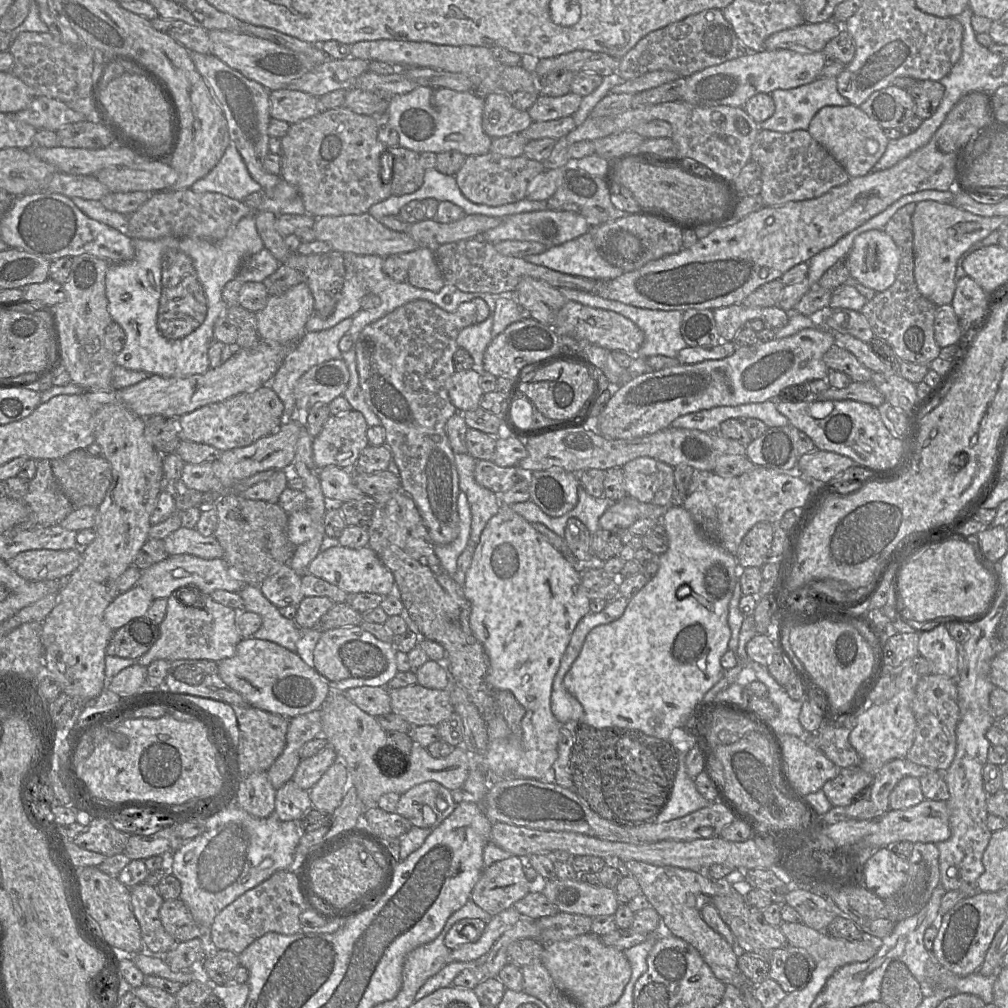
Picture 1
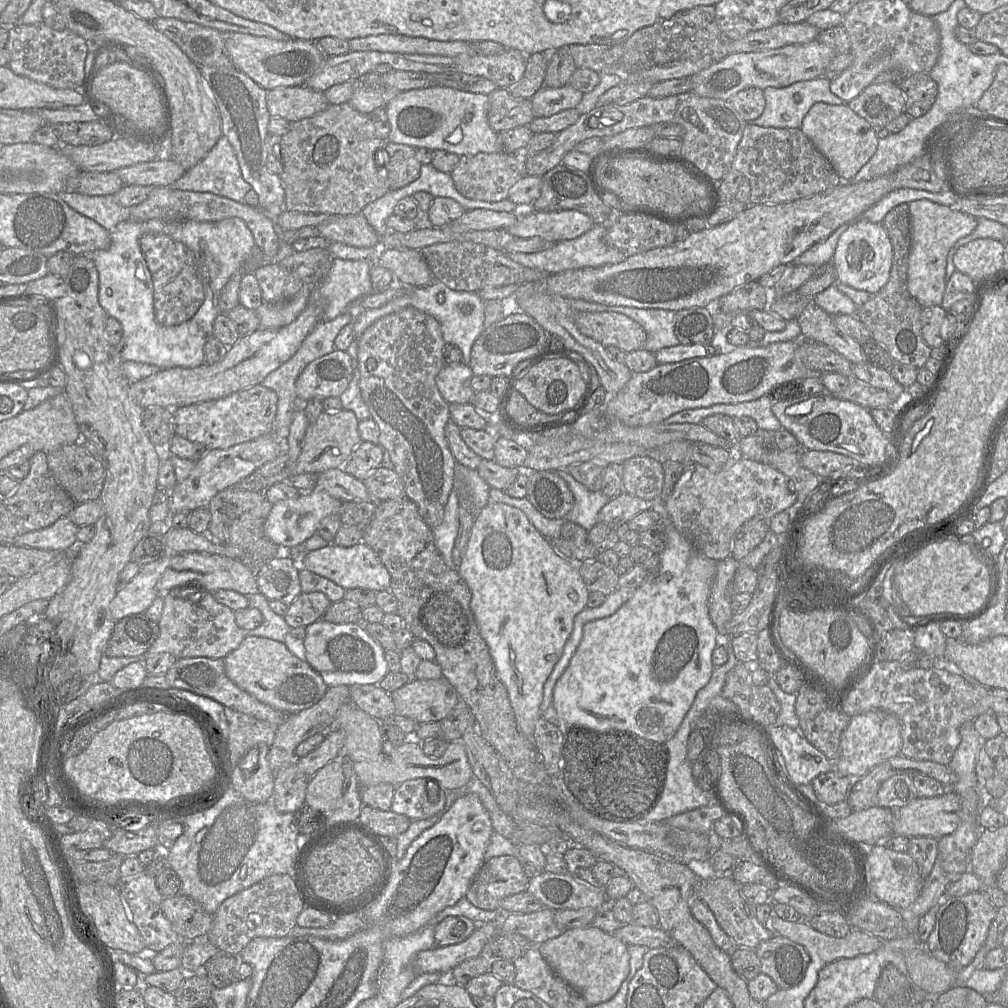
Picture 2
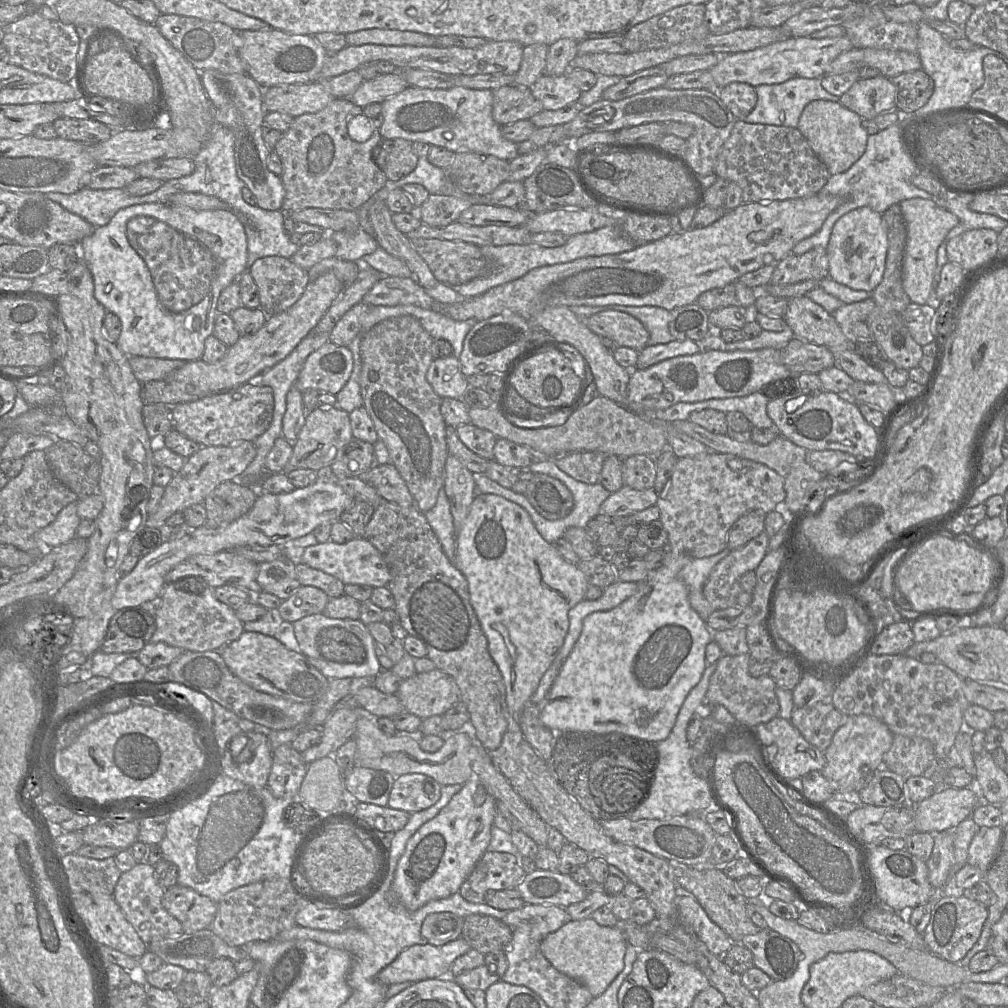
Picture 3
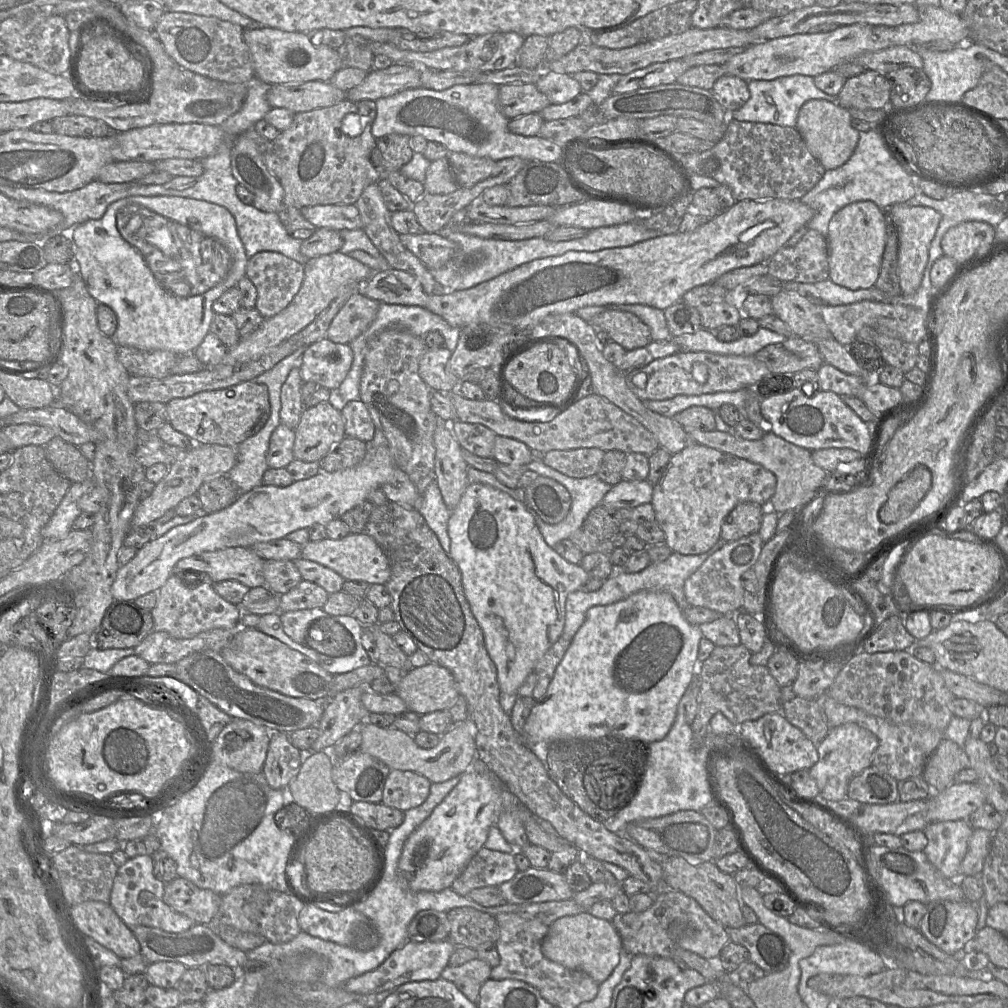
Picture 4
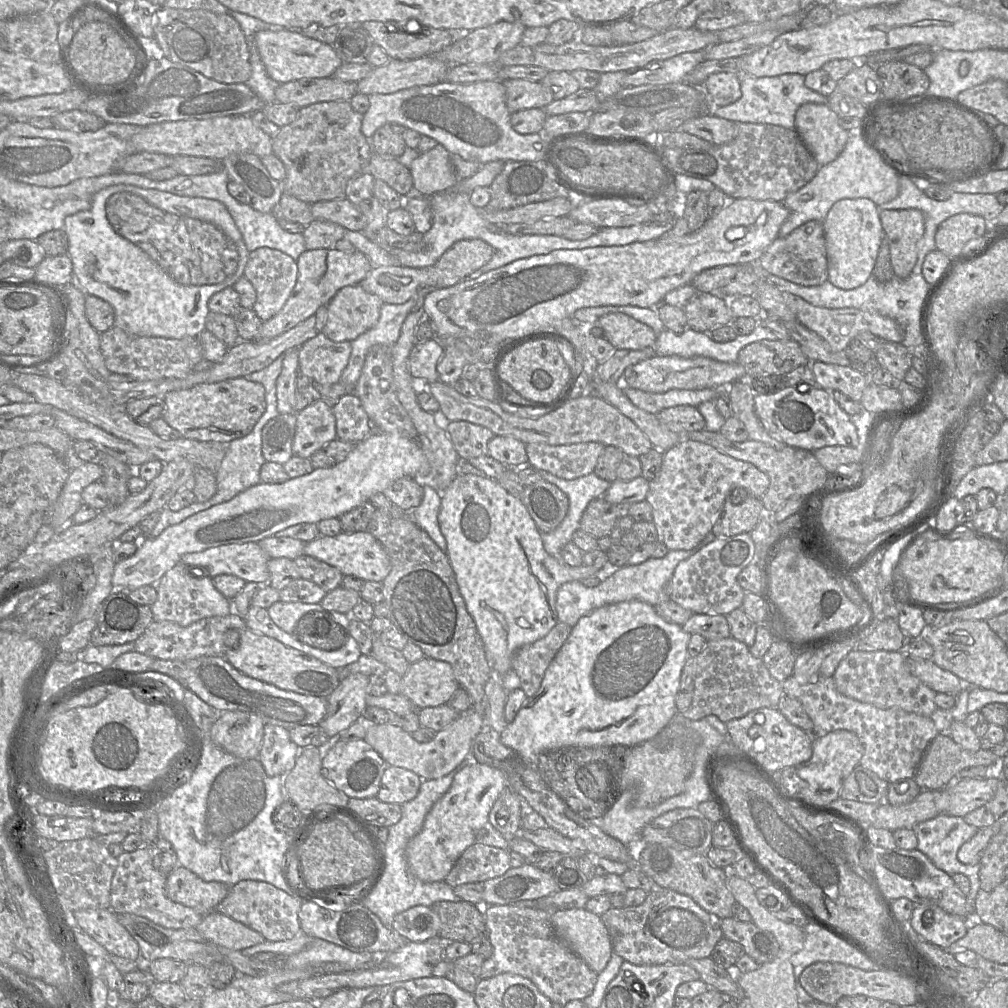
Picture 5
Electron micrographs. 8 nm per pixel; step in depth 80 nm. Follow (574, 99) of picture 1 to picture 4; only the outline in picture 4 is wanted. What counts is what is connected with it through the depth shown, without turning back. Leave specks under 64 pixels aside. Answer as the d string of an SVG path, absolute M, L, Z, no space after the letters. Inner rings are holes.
M544 71L535 85L547 96L550 104L566 103L582 92L579 82L566 73Z

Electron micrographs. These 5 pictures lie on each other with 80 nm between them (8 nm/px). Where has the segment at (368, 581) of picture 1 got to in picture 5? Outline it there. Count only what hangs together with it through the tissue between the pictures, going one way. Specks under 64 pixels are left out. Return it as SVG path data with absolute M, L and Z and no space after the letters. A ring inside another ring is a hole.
M368 531L340 534L330 537L320 535L307 542L303 550L305 555L314 557L336 567L343 575L351 575L364 581L383 582L390 572L390 558L380 542Z

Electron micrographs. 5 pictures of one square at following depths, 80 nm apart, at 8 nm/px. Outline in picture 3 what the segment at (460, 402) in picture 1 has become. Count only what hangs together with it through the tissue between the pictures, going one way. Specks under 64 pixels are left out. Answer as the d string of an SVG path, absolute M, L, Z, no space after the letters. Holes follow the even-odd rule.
M454 356L435 358L427 374L427 381L441 398L463 398L470 387L467 377L462 373L461 364Z

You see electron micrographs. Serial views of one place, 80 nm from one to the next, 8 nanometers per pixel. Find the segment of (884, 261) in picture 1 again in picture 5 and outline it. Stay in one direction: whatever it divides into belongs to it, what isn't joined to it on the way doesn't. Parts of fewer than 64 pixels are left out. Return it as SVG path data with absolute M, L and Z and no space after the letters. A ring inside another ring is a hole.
M868 198L841 199L833 204L822 222L827 252L827 278L834 286L851 290L872 275L884 231L880 208Z

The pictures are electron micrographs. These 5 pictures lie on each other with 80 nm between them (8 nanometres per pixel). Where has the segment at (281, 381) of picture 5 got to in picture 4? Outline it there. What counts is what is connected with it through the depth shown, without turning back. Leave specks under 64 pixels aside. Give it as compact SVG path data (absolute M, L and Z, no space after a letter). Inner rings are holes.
M295 367L290 371L281 388L280 421L281 424L284 424L291 429L297 427L302 412L304 411L301 395L302 383L300 368Z

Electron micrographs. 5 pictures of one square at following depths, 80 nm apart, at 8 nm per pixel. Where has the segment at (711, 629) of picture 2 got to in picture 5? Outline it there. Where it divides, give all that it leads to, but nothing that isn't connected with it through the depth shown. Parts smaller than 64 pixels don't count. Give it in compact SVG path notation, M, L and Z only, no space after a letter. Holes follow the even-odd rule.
M629 600L600 607L590 614L579 619L572 627L571 632L545 671L538 692L526 698L515 719L507 724L500 734L500 741L507 747L513 749L526 763L538 765L540 754L552 749L568 746L597 746L620 744L627 747L638 745L656 737L678 713L675 698L680 686L680 678L683 666L689 657L687 647L691 634L684 631L682 626L670 623L662 618L655 607L639 600Z

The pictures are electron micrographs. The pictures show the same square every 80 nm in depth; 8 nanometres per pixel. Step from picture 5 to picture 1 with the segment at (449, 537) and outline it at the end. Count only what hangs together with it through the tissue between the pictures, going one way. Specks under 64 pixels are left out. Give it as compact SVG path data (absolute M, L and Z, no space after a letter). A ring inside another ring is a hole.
M509 506L501 507L486 524L483 529L479 542L473 552L471 565L466 573L466 580L463 586L464 593L470 602L470 628L474 636L483 645L489 659L489 670L487 682L494 690L510 691L518 703L524 708L525 714L521 720L518 731L512 731L502 715L496 715L486 722L488 733L488 749L485 756L482 756L482 773L487 779L488 785L494 785L498 781L513 779L535 779L542 782L554 783L553 764L558 758L558 743L561 724L554 716L551 710L551 694L554 677L559 669L561 659L571 640L573 631L579 621L590 613L591 600L585 593L582 586L581 574L575 565L563 556L555 547L553 547L524 517L514 512Z

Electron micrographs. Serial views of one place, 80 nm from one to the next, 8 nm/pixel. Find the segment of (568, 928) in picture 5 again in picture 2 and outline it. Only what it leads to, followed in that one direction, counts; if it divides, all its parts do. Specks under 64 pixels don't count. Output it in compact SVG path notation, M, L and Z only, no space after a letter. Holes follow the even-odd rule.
M589 925L563 931L539 945L539 951L552 970L594 1006L613 998L629 974L628 945L601 929Z

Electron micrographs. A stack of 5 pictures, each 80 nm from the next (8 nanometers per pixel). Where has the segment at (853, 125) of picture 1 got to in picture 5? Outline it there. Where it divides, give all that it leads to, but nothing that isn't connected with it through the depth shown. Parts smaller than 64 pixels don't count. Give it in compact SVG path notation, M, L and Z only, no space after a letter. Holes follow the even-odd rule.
M806 103L795 114L795 130L819 166L834 161L843 151L849 132L839 124L840 117L827 104Z

